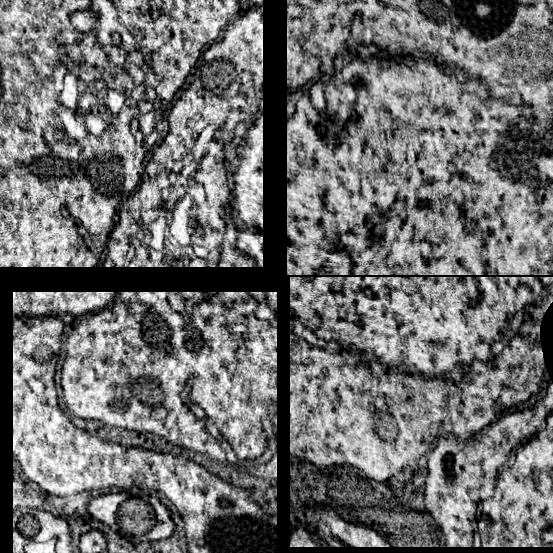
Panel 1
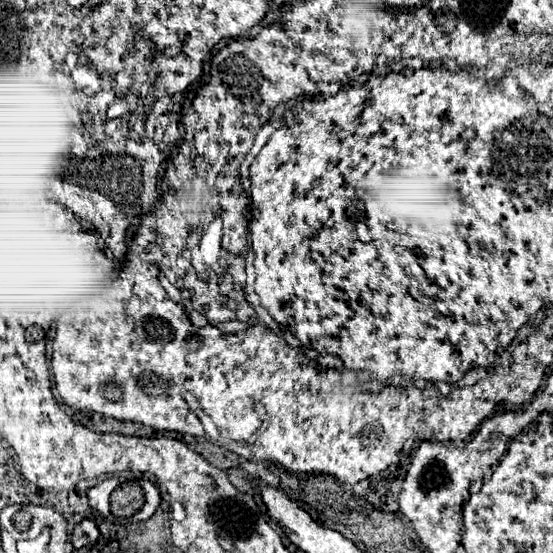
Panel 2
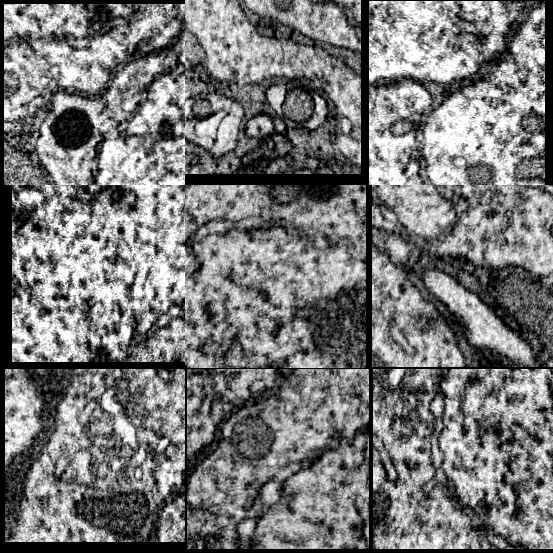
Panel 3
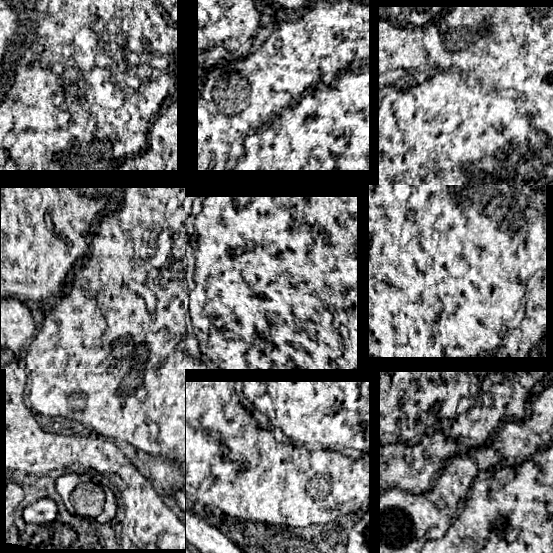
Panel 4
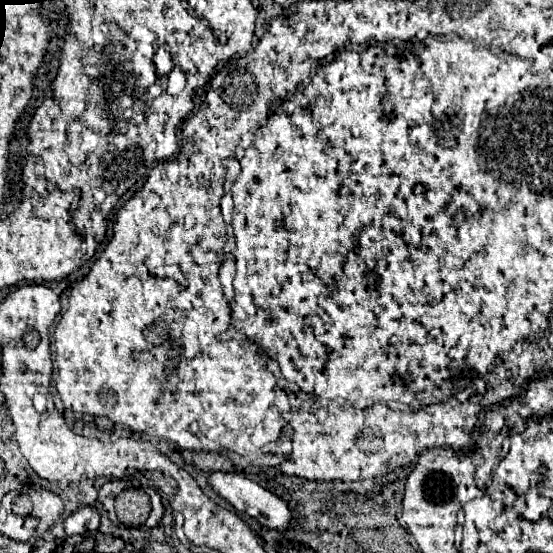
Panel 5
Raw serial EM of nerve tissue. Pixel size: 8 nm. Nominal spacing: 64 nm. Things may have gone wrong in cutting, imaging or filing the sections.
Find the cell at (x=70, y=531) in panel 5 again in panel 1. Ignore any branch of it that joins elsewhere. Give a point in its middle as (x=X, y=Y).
(x=93, y=542)

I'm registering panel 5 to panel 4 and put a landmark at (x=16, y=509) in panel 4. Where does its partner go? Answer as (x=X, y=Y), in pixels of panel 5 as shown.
(x=59, y=524)

